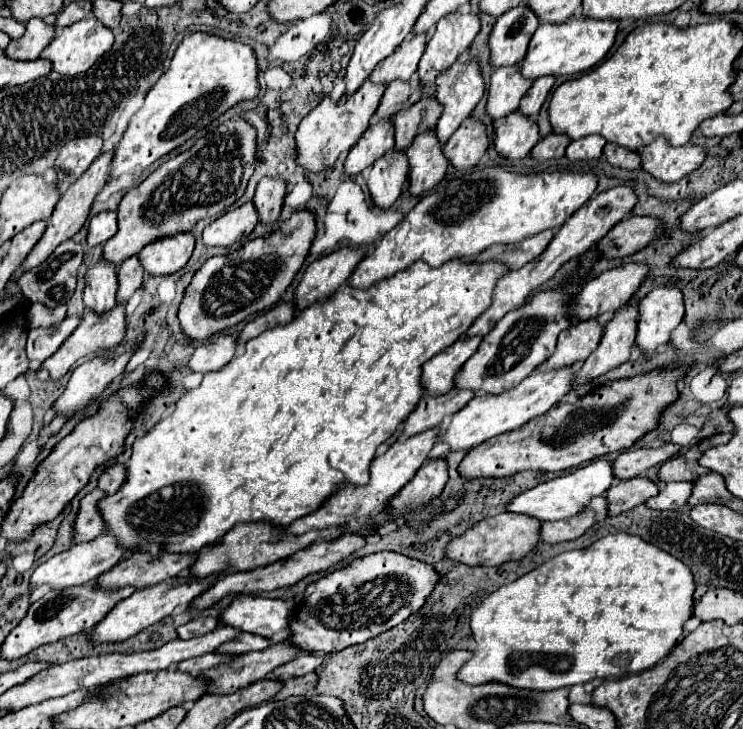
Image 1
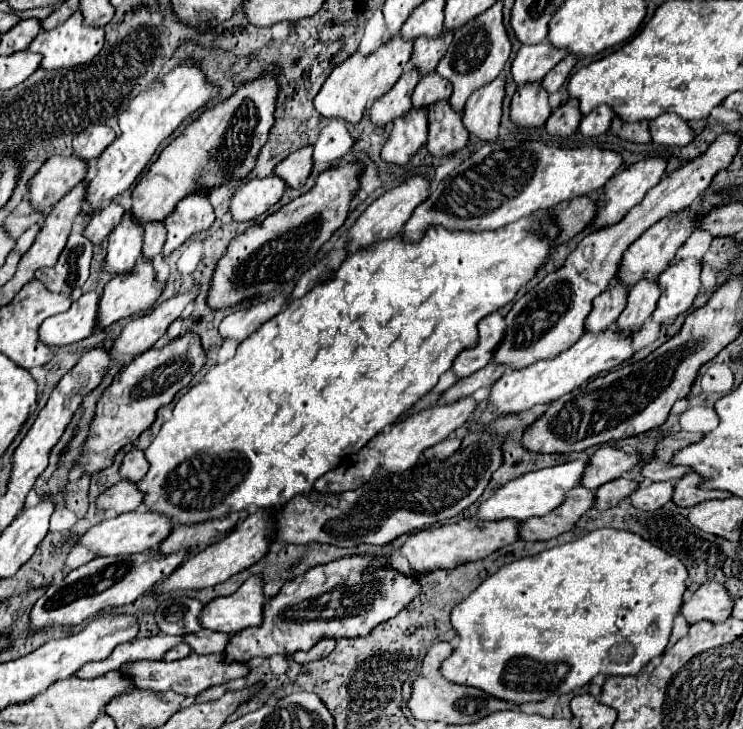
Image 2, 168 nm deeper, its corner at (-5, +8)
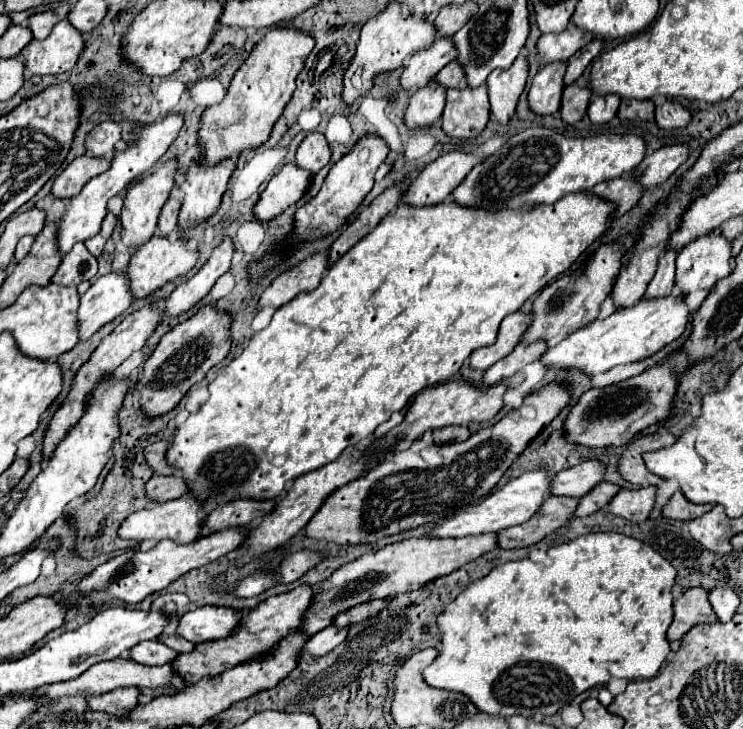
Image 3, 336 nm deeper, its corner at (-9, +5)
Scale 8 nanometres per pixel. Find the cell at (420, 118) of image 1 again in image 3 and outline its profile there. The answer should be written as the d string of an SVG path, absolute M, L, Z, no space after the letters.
M455 60L449 62L449 64L435 76L433 82L437 82L437 84L443 86L443 88L467 88L463 70L461 70L461 66L459 66Z

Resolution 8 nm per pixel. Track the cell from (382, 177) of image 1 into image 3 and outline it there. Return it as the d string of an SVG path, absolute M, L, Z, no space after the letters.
M429 82L425 88L417 90L411 96L409 108L405 110L405 126L409 130L431 128L443 112L445 106L445 88Z

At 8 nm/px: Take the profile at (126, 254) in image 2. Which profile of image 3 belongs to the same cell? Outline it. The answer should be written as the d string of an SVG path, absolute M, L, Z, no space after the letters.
M169 160L161 170L157 170L155 174L149 174L145 176L137 186L129 188L127 194L125 194L125 204L123 204L123 210L121 210L121 242L127 246L127 248L139 248L143 242L147 242L147 238L153 238L155 230L157 230L157 216L163 208L163 204L167 202L169 198L169 192L175 184L175 166L177 166L177 160Z

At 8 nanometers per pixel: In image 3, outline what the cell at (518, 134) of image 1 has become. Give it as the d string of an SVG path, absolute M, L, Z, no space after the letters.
M565 62L547 64L537 72L527 96L529 108L535 114L545 116L559 110L563 92L563 74L565 74Z

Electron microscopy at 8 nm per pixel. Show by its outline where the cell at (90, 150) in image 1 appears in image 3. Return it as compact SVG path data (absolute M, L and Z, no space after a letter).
M103 122L91 130L85 138L85 146L93 156L105 156L115 150L115 142L121 138L121 128L115 122Z

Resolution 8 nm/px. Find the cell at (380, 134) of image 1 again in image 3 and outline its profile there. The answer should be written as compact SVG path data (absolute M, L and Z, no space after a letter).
M437 38L427 50L421 50L407 60L403 74L399 78L401 90L415 92L427 86L427 80L435 78L435 74L439 74L439 70L447 66L447 62L451 62L453 58L455 58L453 40Z

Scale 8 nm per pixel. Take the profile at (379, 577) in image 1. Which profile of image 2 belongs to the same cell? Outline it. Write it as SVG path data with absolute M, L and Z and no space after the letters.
M351 555L351 557L331 561L327 565L317 565L307 573L287 581L281 587L281 591L263 605L263 623L259 627L249 627L229 637L227 647L223 651L227 663L233 663L233 661L245 663L253 657L271 657L275 653L291 655L301 649L311 649L323 637L339 639L339 637L367 635L377 623L383 623L395 617L403 607L411 603L411 597L419 595L417 579L403 579L403 575L395 575L395 571L379 571L379 575L359 575L359 571L367 567L367 563L379 563L379 561L371 555L365 555L365 557Z

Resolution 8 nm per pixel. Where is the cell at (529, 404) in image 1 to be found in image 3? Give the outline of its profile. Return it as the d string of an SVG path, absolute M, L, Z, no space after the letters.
M675 294L657 300L639 300L635 306L621 308L613 312L605 320L595 320L589 326L569 334L559 344L551 346L539 360L549 370L581 370L585 376L593 378L601 372L611 370L619 364L631 364L645 358L651 358L663 346L679 338L687 324L687 306L683 298L675 298Z

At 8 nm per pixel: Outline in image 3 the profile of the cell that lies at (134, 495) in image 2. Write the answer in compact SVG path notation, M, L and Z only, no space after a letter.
M153 476L147 486L147 498L151 498L151 502L161 504L167 500L175 500L179 496L183 496L187 492L187 486L183 482L183 478L175 478L175 476Z

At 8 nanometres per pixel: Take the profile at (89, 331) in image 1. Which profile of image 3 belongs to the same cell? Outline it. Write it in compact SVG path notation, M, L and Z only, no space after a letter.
M153 236L145 246L141 246L133 258L129 260L127 266L127 282L129 282L129 290L133 294L133 298L147 298L149 294L153 294L155 290L163 288L165 284L173 282L179 276L185 276L197 262L197 252L189 252L185 248L185 240L177 240L175 244L171 244L167 238L161 236Z

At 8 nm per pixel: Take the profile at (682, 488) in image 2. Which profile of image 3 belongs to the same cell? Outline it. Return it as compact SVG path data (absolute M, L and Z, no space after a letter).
M677 490L677 492L671 496L669 504L663 508L663 516L675 518L675 520L687 520L687 518L693 520L693 518L697 518L697 516L709 512L711 508L713 508L713 504L693 504L693 502L687 502L687 500L683 498L683 492Z

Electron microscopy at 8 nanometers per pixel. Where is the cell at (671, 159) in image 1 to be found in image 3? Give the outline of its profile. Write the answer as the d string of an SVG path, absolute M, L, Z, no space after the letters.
M667 100L655 108L655 122L663 130L677 130L685 128L687 122L691 122L691 114L679 102Z

